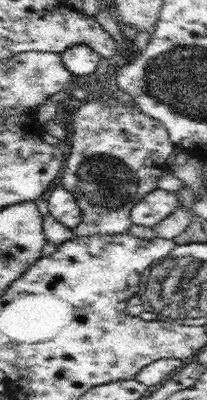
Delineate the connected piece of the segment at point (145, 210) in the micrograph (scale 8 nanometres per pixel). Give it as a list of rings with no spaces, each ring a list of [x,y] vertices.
[[[159,189],[153,191],[153,194],[150,194],[139,205],[135,206],[132,218],[137,225],[156,228],[170,215],[176,213],[176,209],[180,205],[179,193]]]

